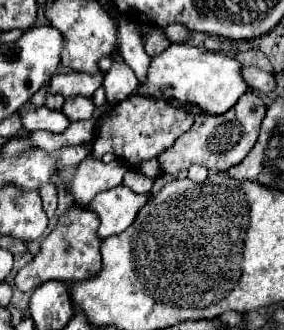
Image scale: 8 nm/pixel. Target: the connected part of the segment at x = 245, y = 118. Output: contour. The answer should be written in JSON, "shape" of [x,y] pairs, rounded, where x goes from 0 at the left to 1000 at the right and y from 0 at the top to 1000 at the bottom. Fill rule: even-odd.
{"shape":[[[870,276],[870,288],[856,288],[856,300],[842,300],[842,312],[827,312],[827,324],[813,324],[813,336],[785,348],[764,355],[694,348],[680,385],[644,415],[630,415],[609,445],[595,445],[560,470],[574,524],[630,524],[637,512],[665,512],[680,494],[722,500],[736,506],[736,518],[799,518],[827,494],[849,494],[905,427],[933,336],[940,324],[926,300]]]}

